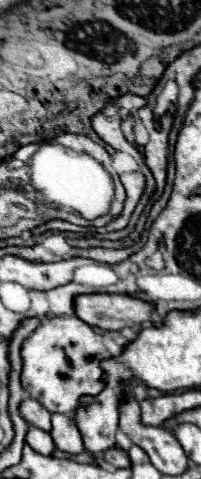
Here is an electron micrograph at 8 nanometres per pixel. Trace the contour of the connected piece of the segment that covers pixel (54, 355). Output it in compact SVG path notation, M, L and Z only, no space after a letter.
M52 316L22 346L22 388L52 414L76 414L82 396L98 396L104 388L102 360L112 358L102 336L78 316Z

